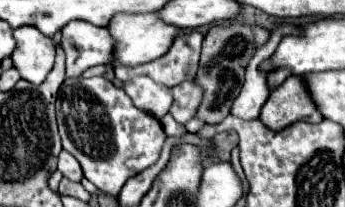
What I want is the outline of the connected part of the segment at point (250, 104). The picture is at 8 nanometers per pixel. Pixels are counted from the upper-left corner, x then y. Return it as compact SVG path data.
M293 25L279 27L277 31L271 33L269 41L255 51L255 55L249 61L247 71L245 71L243 89L241 89L239 97L233 101L233 107L231 107L231 115L233 117L239 117L239 119L255 119L255 117L259 117L259 111L261 111L263 103L269 97L267 79L265 79L267 73L259 71L259 67L261 67L261 61L265 61L265 59L269 59L273 55L275 47L279 45L279 41L285 35L297 35L297 29Z

